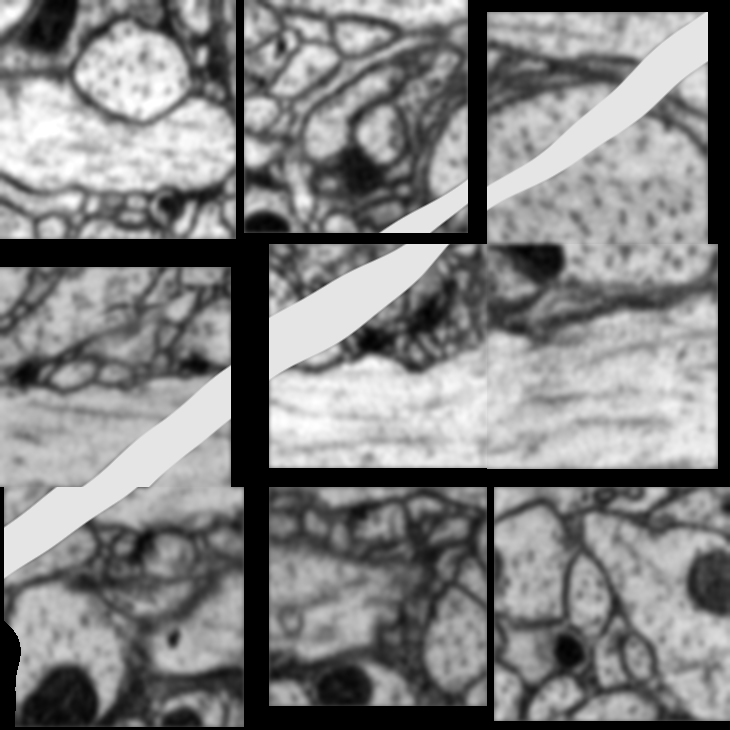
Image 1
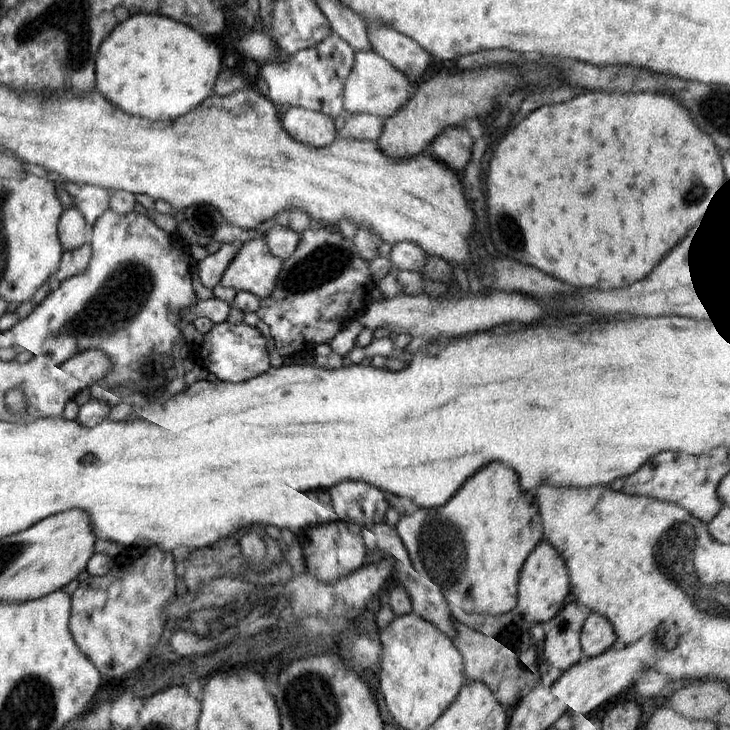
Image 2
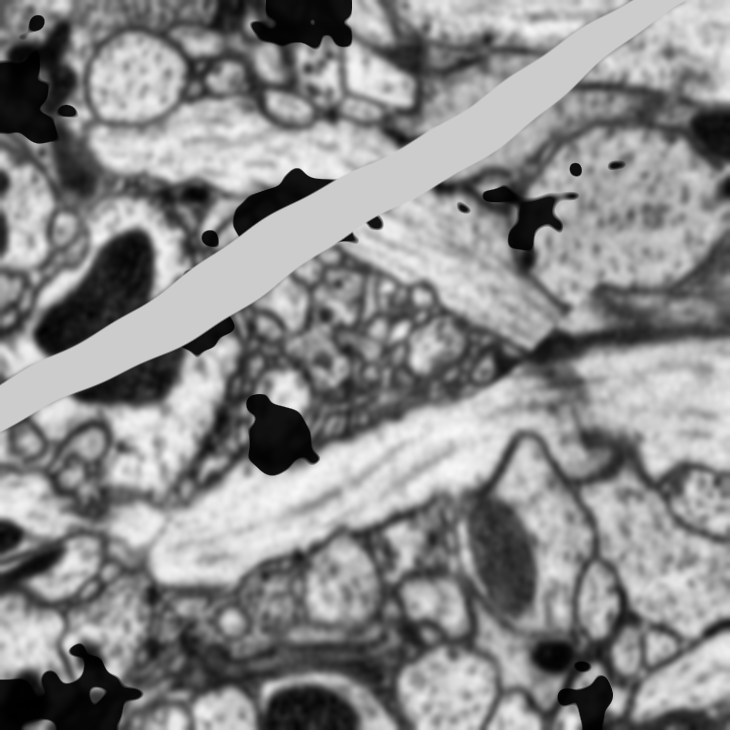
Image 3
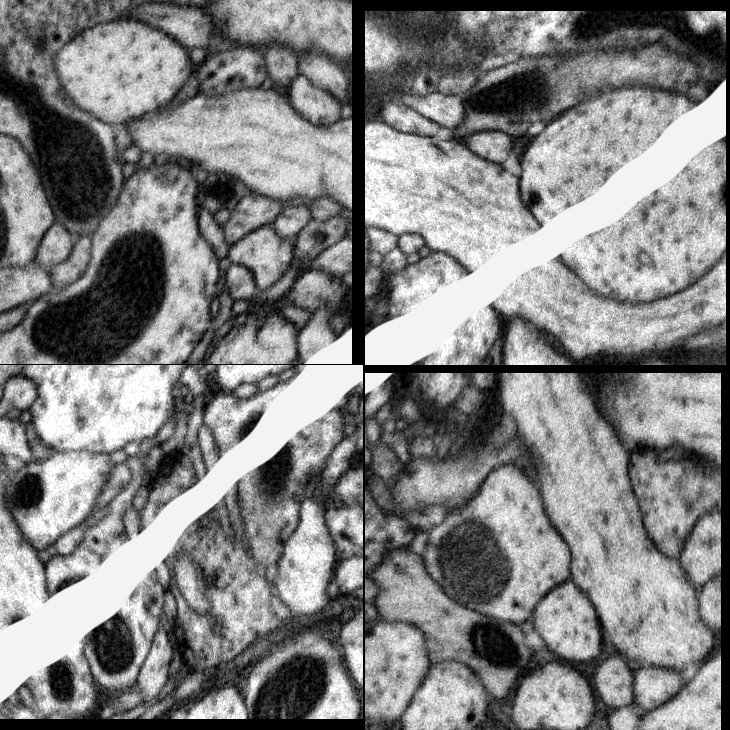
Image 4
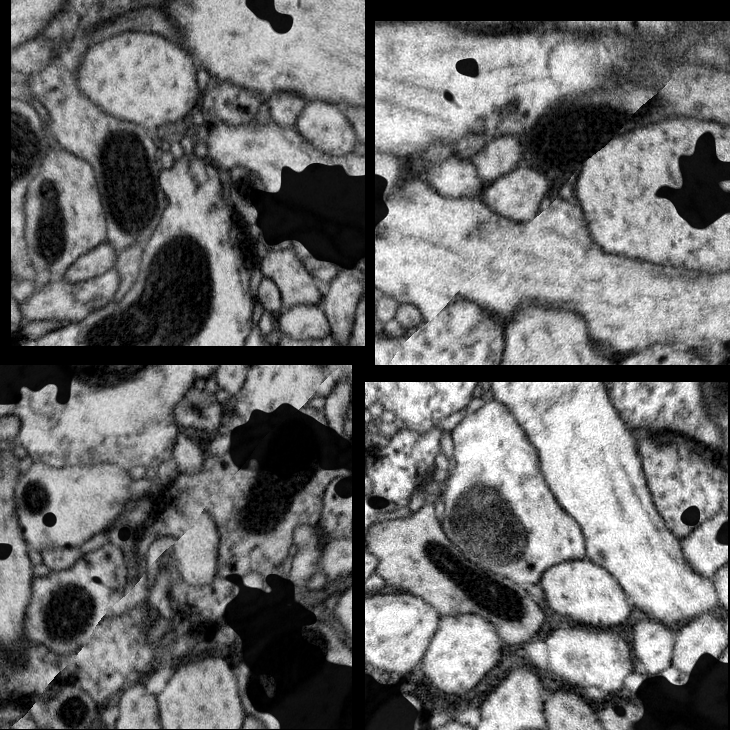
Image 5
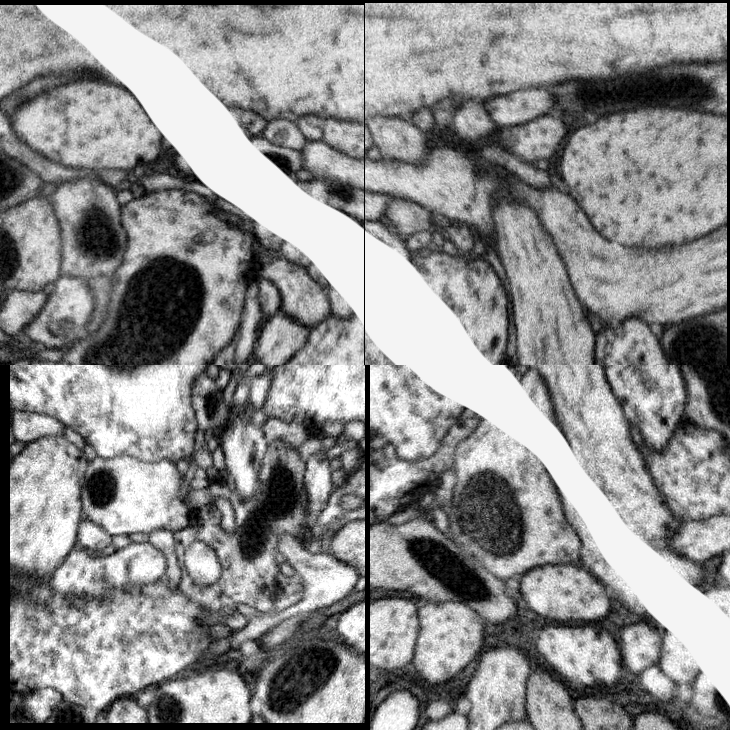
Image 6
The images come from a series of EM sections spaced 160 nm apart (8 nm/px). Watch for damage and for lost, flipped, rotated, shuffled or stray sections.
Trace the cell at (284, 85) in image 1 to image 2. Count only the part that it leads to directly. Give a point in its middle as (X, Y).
(375, 86)

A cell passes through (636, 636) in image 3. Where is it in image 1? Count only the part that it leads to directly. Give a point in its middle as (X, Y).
(608, 664)

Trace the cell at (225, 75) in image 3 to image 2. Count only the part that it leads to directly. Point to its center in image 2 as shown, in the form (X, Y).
(314, 79)

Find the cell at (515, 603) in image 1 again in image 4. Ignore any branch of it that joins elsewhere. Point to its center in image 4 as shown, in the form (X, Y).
(494, 556)

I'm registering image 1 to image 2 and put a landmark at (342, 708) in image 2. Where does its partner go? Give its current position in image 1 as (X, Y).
(377, 685)

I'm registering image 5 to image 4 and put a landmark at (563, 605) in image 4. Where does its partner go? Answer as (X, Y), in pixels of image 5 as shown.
(577, 573)

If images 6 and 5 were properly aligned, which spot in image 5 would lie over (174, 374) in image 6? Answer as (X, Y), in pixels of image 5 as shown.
(154, 378)

